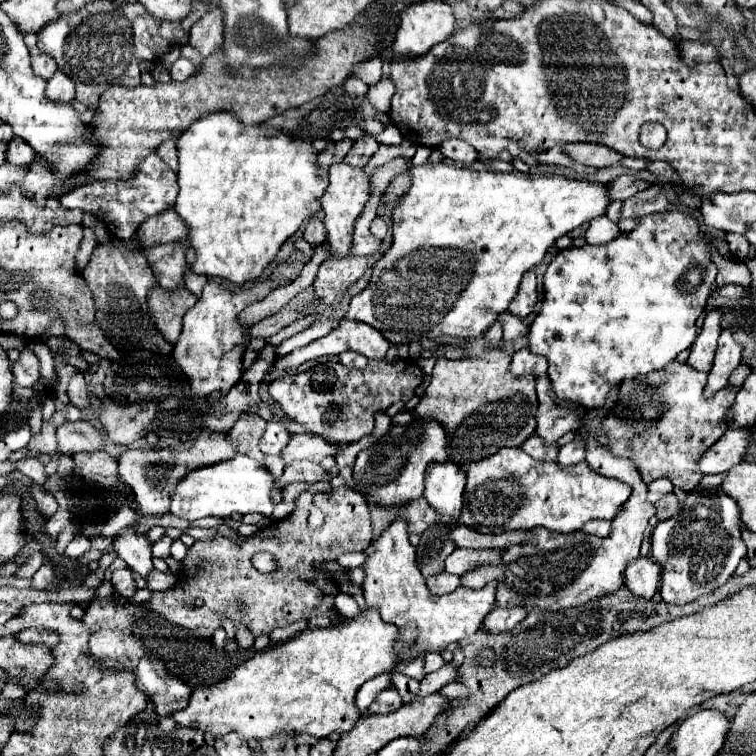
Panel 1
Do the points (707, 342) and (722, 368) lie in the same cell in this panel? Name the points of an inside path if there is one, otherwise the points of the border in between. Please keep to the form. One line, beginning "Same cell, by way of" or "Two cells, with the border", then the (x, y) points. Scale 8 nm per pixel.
Two cells, with the border (708, 374), (711, 372), (711, 369), (713, 368), (715, 351), (717, 350), (718, 340), (721, 336), (722, 330)

